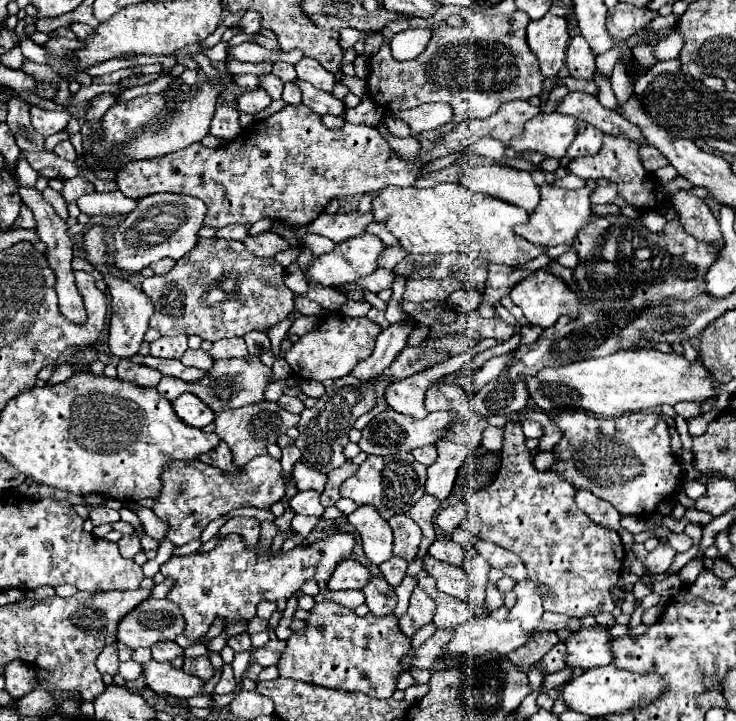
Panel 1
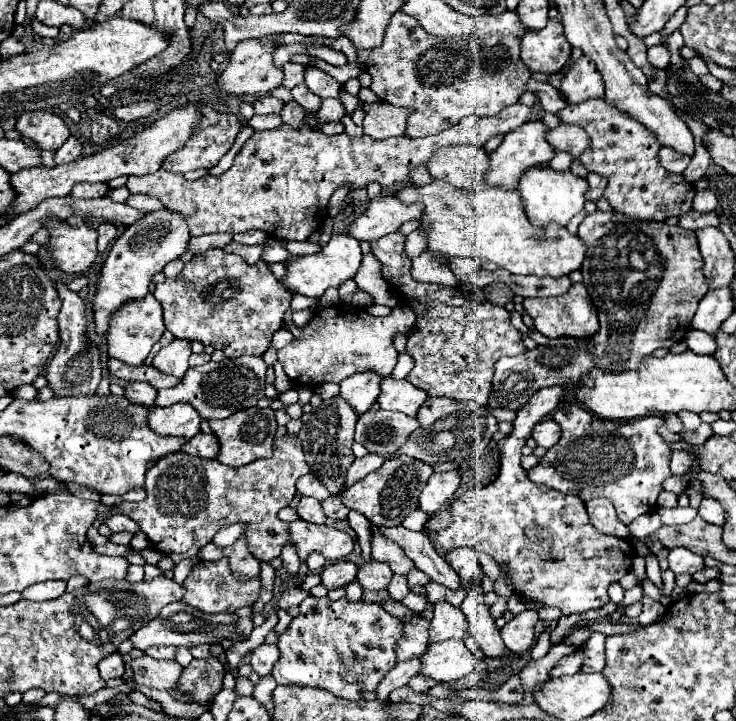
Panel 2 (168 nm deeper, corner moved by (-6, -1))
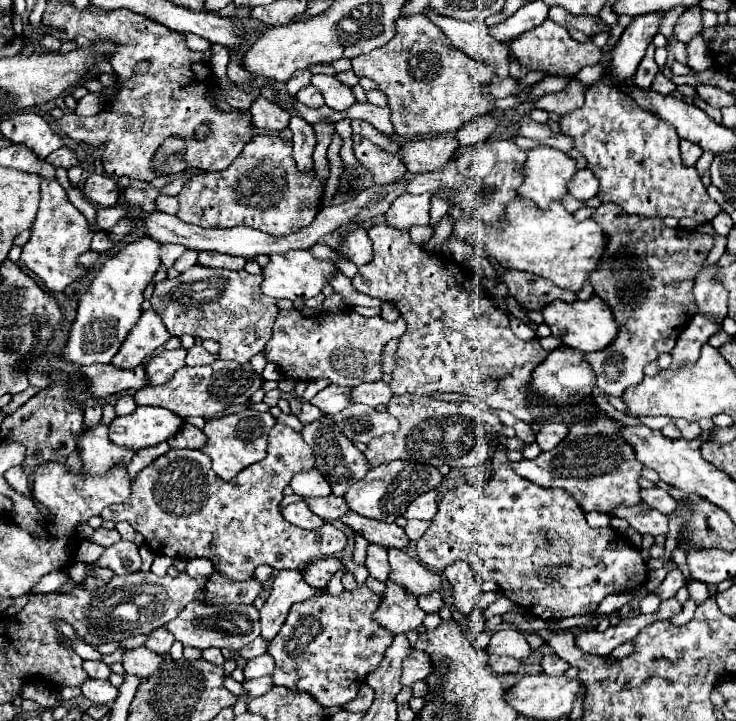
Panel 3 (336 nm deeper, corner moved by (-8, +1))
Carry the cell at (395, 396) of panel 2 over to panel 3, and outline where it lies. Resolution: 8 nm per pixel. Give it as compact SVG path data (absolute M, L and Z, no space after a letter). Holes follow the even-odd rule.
M366 382L360 386L352 388L352 402L362 402L366 406L378 406L378 404L388 404L388 400L392 398L392 390L386 382Z

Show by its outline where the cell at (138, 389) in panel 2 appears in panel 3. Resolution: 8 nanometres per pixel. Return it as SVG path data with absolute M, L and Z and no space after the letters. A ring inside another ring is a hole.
M130 394L120 396L120 398L116 400L116 404L114 404L116 416L126 416L126 414L132 414L134 410L136 410L136 402L134 402L134 398L132 398Z

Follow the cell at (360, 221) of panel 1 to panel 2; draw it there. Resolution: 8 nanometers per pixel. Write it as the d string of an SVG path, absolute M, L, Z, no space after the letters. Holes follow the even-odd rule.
M386 196L386 200L370 200L366 212L358 216L350 226L348 234L358 240L380 240L400 228L408 220L418 220L422 216L424 204L402 204L400 200Z

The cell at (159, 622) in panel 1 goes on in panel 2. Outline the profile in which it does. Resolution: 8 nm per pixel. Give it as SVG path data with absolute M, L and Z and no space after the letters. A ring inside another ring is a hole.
M174 602L168 604L166 608L162 608L162 612L158 614L158 618L150 620L146 626L142 626L140 630L136 630L130 640L134 644L134 648L138 650L146 650L150 646L196 646L196 644L216 644L222 638L232 638L234 642L238 640L246 640L252 632L252 618L236 618L234 614L204 614L198 612L196 608L190 608L184 602Z

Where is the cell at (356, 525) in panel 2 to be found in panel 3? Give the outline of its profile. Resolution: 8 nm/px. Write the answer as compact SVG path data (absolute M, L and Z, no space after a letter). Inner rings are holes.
M356 534L356 544L354 544L354 556L352 556L352 560L356 562L356 564L364 564L364 558L366 558L366 548L368 548L368 540L366 538L362 538L360 534Z

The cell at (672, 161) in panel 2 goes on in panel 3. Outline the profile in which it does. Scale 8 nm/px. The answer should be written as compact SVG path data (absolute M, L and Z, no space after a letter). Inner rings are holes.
M680 140L680 150L682 150L682 160L686 166L694 166L696 160L702 156L700 146L696 146L694 142L688 142L688 140Z

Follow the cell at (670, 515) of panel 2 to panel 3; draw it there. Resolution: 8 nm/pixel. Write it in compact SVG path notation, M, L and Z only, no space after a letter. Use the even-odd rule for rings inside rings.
M648 488L648 490L640 490L640 498L642 502L646 502L650 508L660 510L662 514L666 514L670 518L670 514L676 512L676 500L670 498L670 494L662 488Z

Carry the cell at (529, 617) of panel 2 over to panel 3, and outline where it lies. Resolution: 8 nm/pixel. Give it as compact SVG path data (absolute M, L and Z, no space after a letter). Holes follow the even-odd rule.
M498 630L490 638L486 652L496 654L496 656L510 656L516 660L526 660L530 656L530 646L528 646L524 634L520 634L516 630Z

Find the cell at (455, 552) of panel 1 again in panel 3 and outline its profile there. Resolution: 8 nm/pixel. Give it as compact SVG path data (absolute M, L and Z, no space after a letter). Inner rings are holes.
M454 562L452 566L448 566L448 570L444 570L444 576L452 584L452 602L456 610L464 616L470 616L478 604L482 584L474 578L468 562Z

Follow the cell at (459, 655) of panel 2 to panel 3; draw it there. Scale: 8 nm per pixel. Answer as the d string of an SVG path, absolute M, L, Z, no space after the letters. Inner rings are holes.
M412 650L408 654L408 658L402 662L402 678L400 684L404 686L412 686L418 680L424 680L428 674L432 672L432 662L430 656L422 650Z

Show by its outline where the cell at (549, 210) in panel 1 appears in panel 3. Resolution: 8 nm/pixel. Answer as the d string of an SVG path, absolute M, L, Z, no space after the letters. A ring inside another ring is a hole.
M534 146L526 150L526 162L520 168L524 182L518 186L518 196L548 208L552 200L562 200L568 180L576 174L576 162L560 150Z

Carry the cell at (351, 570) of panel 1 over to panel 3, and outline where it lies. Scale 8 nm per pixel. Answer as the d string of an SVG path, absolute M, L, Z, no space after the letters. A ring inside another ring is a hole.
M322 558L320 562L312 562L308 564L304 570L302 570L302 576L304 580L308 582L308 586L314 586L314 588L324 588L332 574L338 572L342 568L340 560L338 558Z

